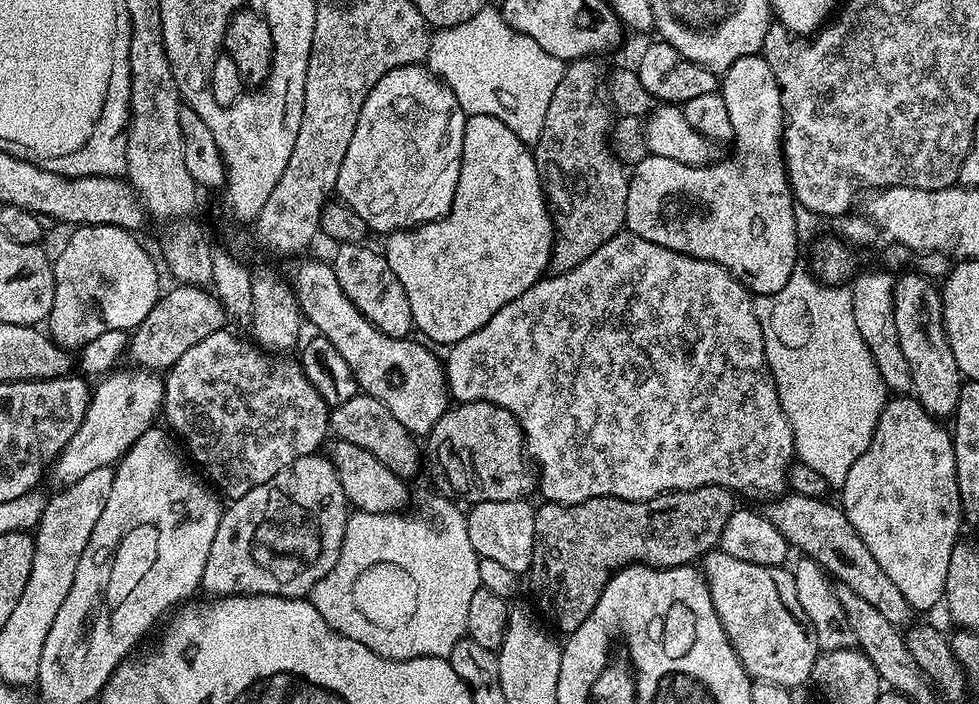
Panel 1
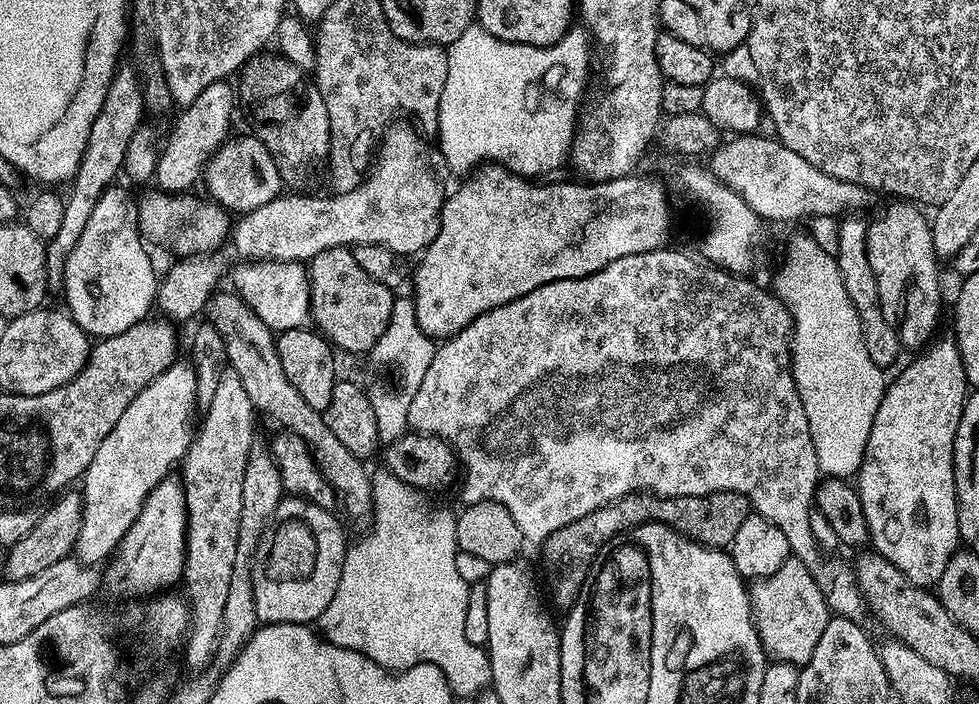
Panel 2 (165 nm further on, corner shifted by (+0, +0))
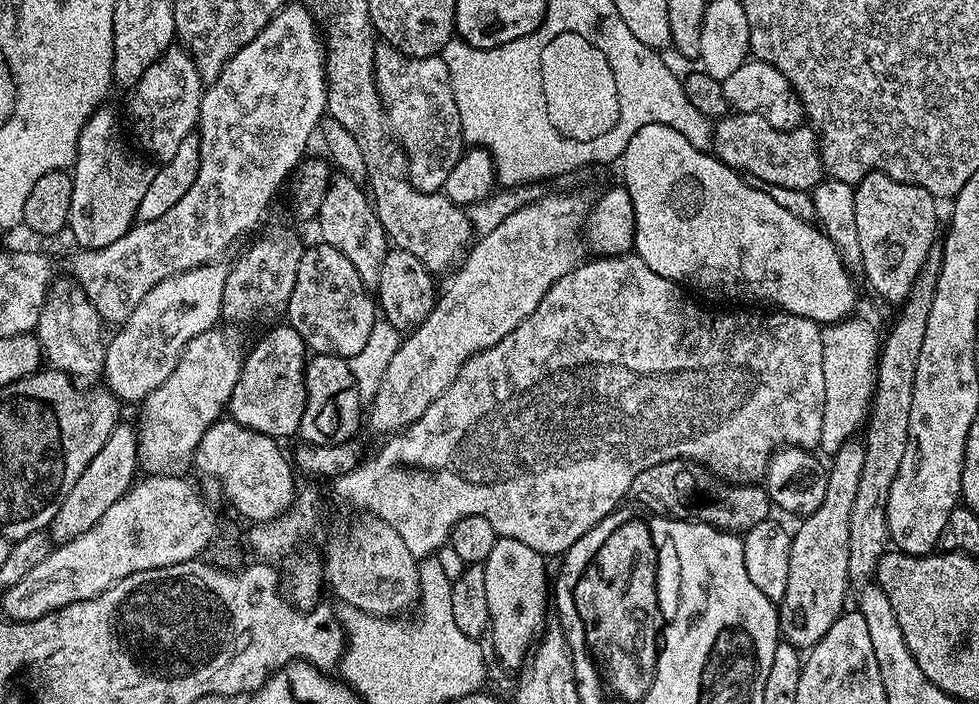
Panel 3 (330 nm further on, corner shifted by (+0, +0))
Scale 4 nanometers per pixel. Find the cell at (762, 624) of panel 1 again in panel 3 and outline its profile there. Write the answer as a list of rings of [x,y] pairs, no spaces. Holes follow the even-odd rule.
[[[853,438],[847,440],[838,451],[831,457],[832,466],[827,469],[828,481],[826,482],[826,494],[823,495],[822,506],[812,513],[805,516],[799,521],[800,529],[791,533],[792,545],[790,546],[790,570],[786,582],[782,585],[782,595],[778,601],[778,611],[780,613],[780,634],[787,643],[796,645],[801,650],[811,650],[819,640],[824,637],[834,626],[834,622],[839,620],[845,611],[844,595],[848,592],[850,581],[848,578],[848,567],[850,566],[850,510],[854,510],[854,498],[858,495],[858,478],[862,478],[862,466],[866,463],[866,454],[864,453],[864,445],[859,439]]]

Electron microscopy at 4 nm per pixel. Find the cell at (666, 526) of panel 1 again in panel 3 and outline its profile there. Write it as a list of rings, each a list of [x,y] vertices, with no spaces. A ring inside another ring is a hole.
[[[686,460],[658,462],[658,466],[650,466],[650,470],[642,470],[632,483],[631,499],[647,511],[656,512],[659,516],[670,516],[673,520],[691,520],[709,524],[712,528],[721,528],[724,532],[743,534],[749,532],[758,522],[769,519],[774,505],[765,489],[759,483],[733,484],[725,483],[724,500],[711,500],[702,493],[707,490],[708,483],[714,480],[713,473],[702,470],[701,465]]]

